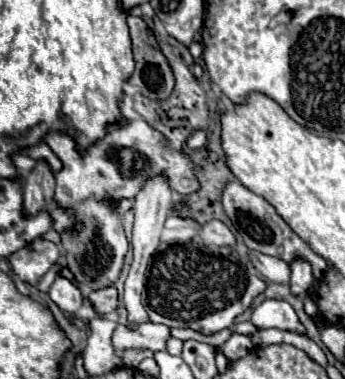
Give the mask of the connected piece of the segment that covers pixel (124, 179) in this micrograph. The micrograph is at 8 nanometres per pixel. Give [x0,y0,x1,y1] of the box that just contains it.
[44,117,198,291]

